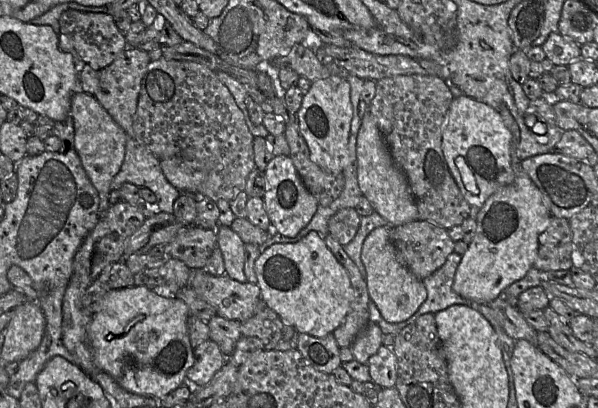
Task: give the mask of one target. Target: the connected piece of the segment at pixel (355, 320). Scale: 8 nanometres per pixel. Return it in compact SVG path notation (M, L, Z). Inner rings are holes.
M331 234L324 237L325 244L331 250L338 262L348 272L353 289L353 299L350 308L341 325L333 335L340 348L351 347L358 334L369 321L369 302L371 300L367 282L361 275L357 265L351 260L342 246Z

